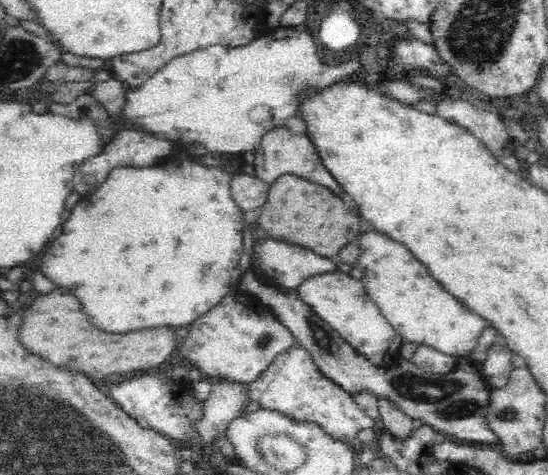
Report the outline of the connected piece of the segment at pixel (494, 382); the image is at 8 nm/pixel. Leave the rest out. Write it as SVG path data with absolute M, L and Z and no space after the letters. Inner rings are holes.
M493 343L493 346L489 347L486 359L478 364L482 378L491 390L500 389L508 383L511 371L514 369L511 354L508 346Z

